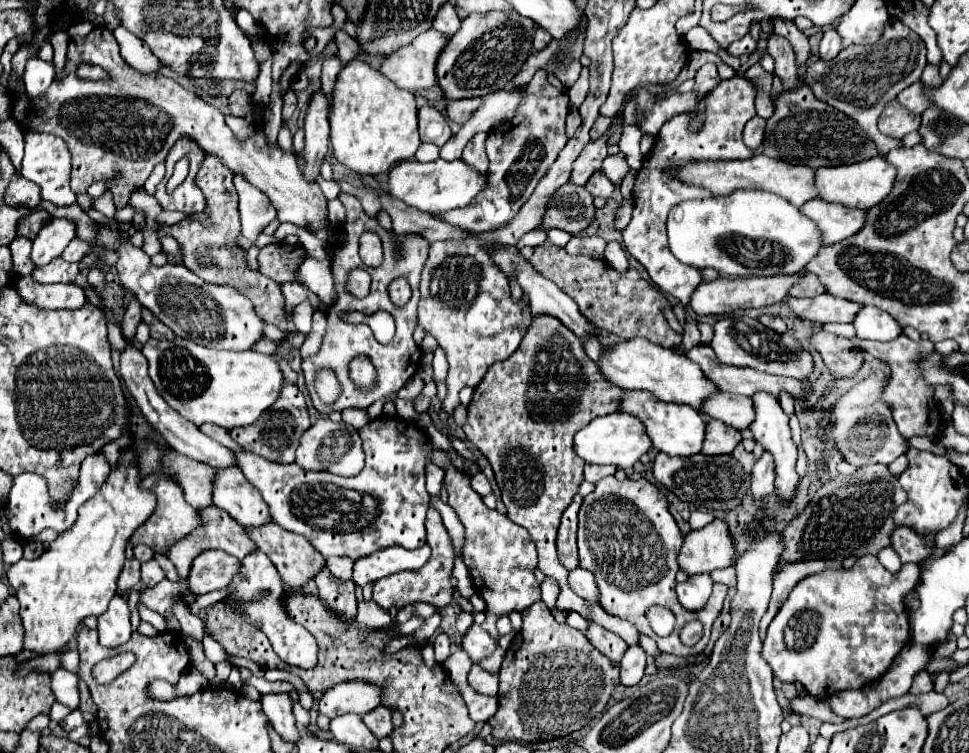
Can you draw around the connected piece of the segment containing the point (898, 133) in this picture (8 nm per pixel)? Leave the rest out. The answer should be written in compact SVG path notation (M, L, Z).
M891 100L891 104L887 104L879 116L879 130L891 138L903 138L905 134L919 128L919 120L921 116L911 116L909 112L903 112L903 108L899 108L899 104Z

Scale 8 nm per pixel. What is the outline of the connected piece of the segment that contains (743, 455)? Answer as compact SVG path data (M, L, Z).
M737 444L737 448L735 448L733 456L743 464L743 468L745 468L745 470L751 470L751 466L756 462L754 455L752 453L748 453L745 448L743 448L743 444Z

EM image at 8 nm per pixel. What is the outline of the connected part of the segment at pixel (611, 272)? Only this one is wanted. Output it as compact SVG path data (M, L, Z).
M549 240L541 246L535 246L535 252L543 252L543 266L539 266L543 276L547 276L547 280L555 282L567 296L571 296L577 302L579 312L597 328L613 332L623 340L631 336L643 336L665 348L681 344L681 336L669 328L663 312L669 306L669 300L647 280L643 280L635 268L617 272L601 258L567 254L565 248L559 248Z

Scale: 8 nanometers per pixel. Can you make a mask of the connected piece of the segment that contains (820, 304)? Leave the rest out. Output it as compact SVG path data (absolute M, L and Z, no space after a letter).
M787 296L785 304L791 308L791 312L795 312L799 318L803 320L811 320L811 322L853 322L855 312L861 308L859 304L853 304L849 300L843 298L835 298L835 296L815 296L815 298L791 298Z

